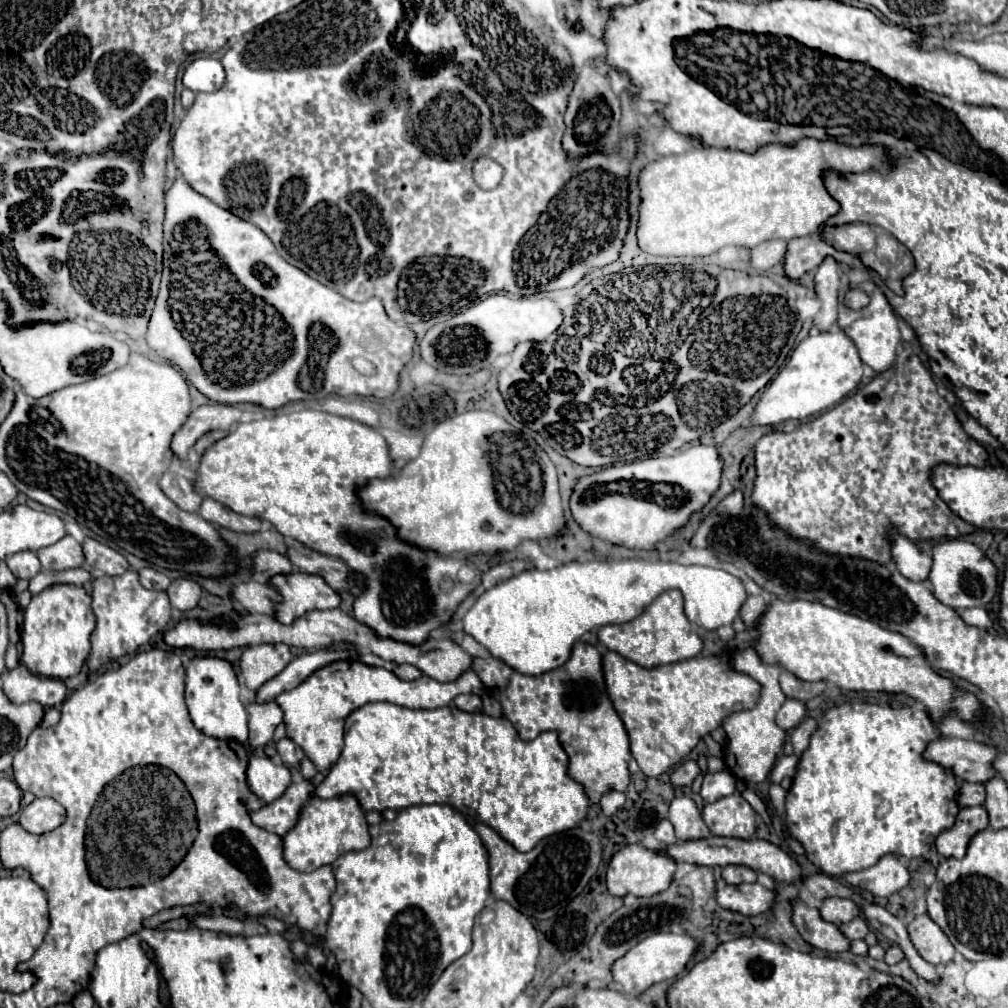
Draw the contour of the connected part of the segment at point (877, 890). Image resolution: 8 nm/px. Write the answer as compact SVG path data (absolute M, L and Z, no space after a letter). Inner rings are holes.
M884 855L874 867L846 873L846 881L854 887L866 889L876 897L890 897L904 889L910 881L910 873L896 855Z

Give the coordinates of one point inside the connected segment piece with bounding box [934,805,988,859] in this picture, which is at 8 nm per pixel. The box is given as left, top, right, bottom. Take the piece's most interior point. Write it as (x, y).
(953, 842)

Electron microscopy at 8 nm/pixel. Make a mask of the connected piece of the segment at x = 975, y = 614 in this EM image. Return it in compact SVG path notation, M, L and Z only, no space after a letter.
M978 607L978 609L962 609L960 617L964 619L966 625L972 625L972 627L980 627L980 629L990 629L992 627L992 619L986 613L986 609L982 609L982 607Z

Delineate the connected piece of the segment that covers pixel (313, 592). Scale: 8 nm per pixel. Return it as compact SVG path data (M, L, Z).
M300 571L290 575L276 575L272 585L284 597L284 601L276 605L276 619L282 623L292 623L296 617L312 609L334 609L340 605L340 595L330 589L322 577L316 575L306 575Z

